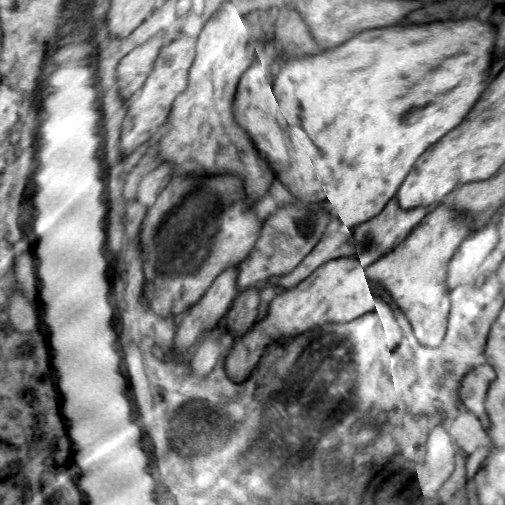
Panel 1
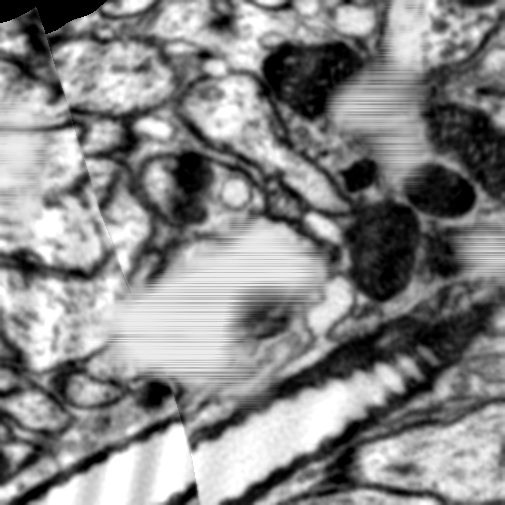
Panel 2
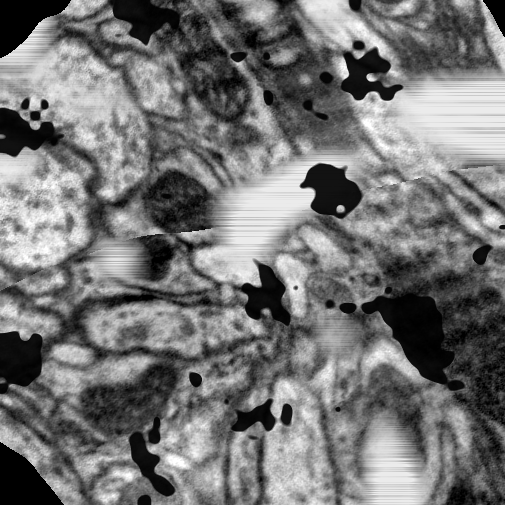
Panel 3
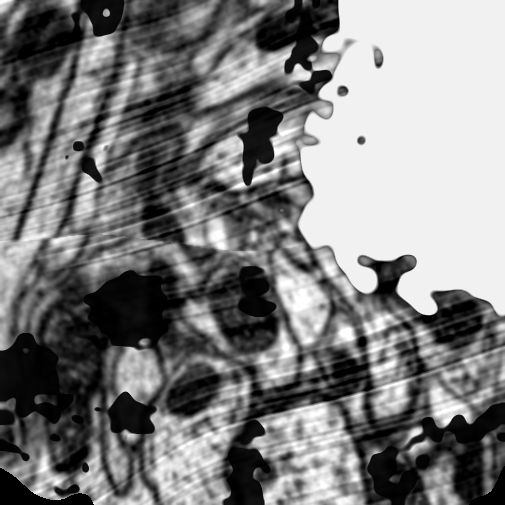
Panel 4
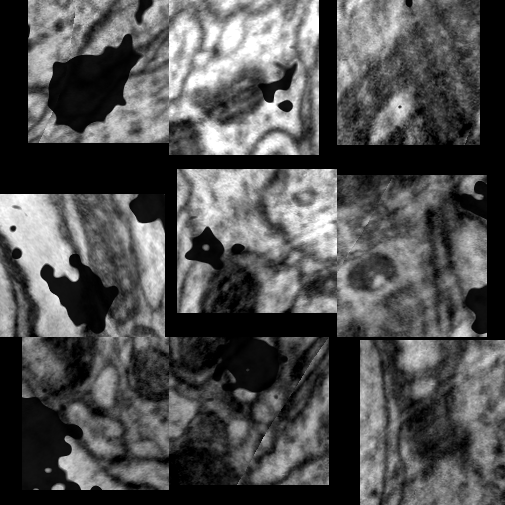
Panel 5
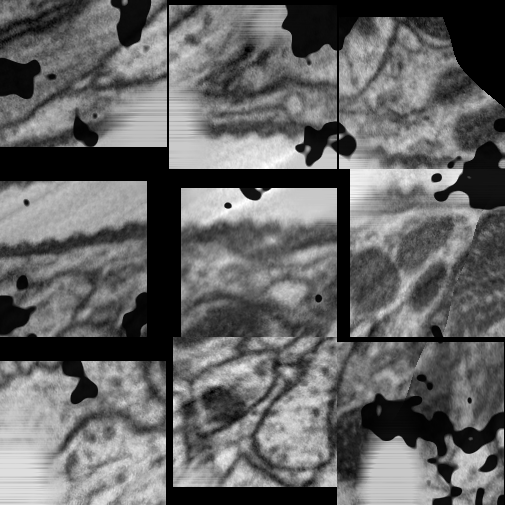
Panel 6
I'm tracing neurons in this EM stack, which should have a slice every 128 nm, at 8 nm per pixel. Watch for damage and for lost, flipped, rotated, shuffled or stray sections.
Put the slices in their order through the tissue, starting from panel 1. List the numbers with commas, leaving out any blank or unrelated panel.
1, 6, 2, 5, 3, 4

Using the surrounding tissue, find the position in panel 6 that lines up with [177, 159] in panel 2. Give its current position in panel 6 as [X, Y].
[215, 437]

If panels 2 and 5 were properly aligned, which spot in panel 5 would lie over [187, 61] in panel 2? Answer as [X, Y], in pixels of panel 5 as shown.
[213, 59]

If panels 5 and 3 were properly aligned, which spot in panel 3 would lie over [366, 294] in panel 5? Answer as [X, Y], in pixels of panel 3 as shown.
[415, 422]

